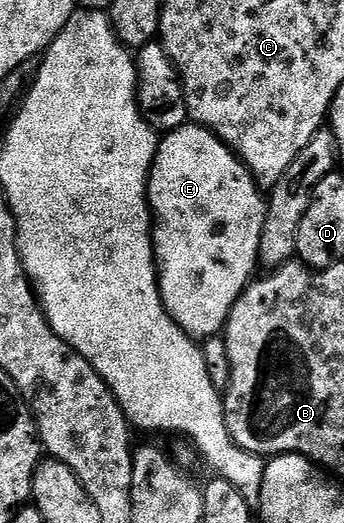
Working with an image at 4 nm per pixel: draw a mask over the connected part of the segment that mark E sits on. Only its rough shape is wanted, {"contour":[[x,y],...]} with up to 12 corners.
{"contour":[[166,133],[147,175],[159,297],[218,336],[267,200],[217,134]]}

